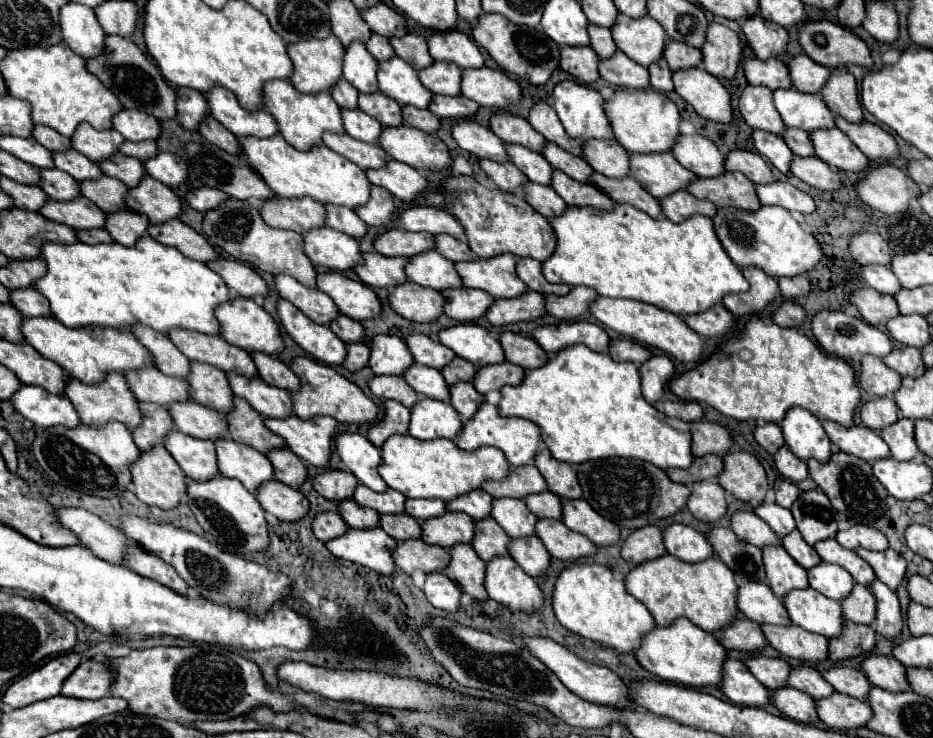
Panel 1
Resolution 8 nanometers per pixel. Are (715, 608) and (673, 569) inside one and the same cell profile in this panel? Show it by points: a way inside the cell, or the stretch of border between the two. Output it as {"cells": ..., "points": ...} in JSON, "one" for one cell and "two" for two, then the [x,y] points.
{"cells":"one","points":[[706,587]]}

